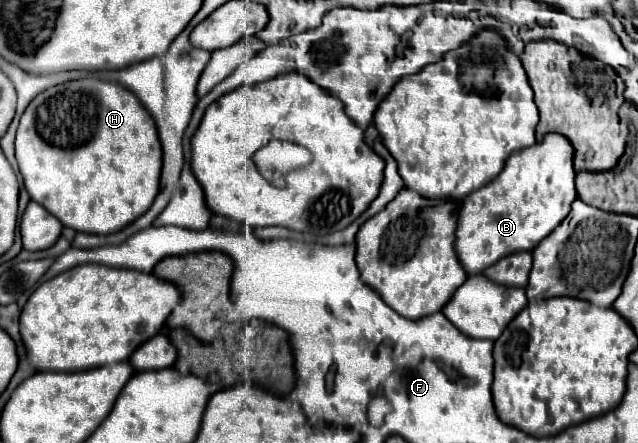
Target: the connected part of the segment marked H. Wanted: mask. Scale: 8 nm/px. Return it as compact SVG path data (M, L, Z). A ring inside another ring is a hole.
M88 77L50 87L26 107L16 133L16 161L30 199L60 219L64 227L110 235L136 221L152 205L158 195L162 149L152 117L128 89Z

